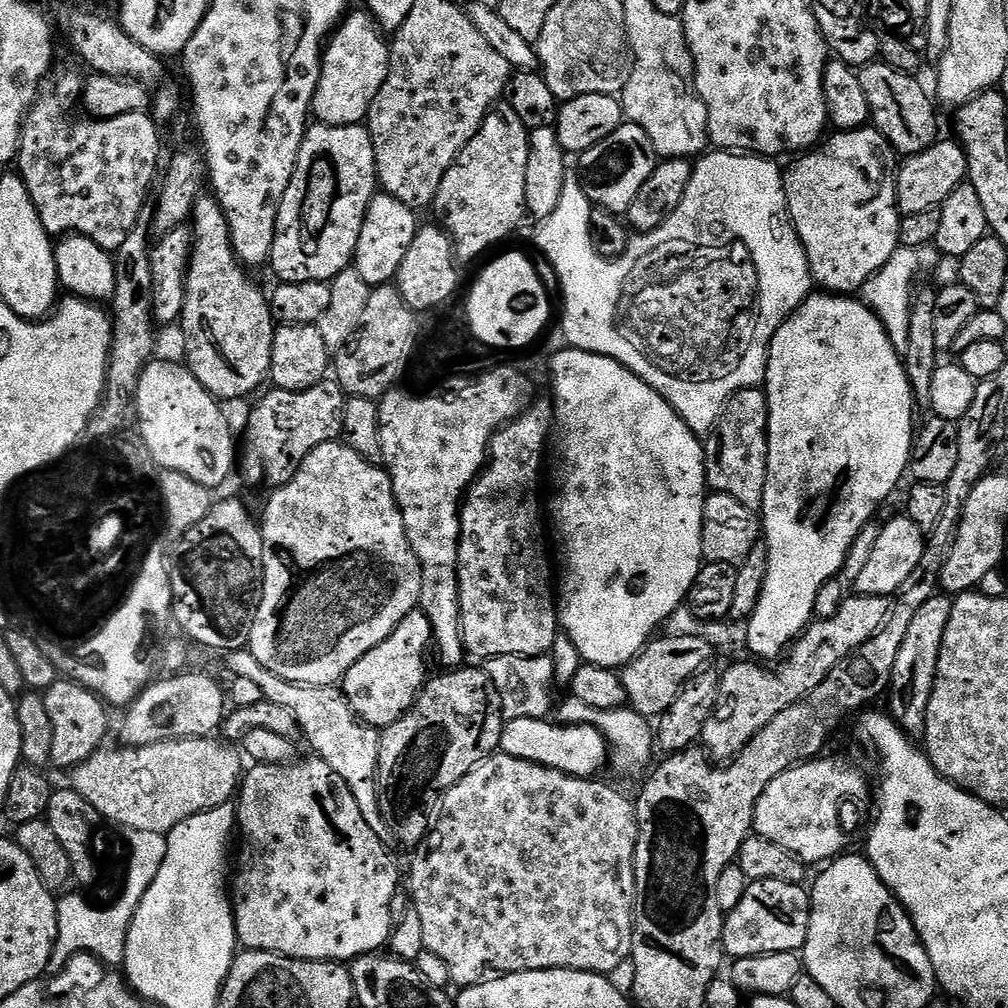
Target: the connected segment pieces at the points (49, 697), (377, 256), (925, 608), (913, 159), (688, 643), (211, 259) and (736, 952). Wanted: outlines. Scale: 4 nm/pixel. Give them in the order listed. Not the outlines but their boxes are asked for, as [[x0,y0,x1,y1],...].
[[42,678,109,770],[354,194,418,286],[886,594,952,738],[896,139,968,216],[622,634,714,718],[179,194,278,402],[724,880,812,960]]

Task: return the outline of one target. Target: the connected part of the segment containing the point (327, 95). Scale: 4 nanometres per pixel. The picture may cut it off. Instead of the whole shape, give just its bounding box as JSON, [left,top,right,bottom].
[311,12,389,126]

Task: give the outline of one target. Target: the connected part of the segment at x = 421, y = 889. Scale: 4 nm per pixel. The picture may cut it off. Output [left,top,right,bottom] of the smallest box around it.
[406,754,638,986]

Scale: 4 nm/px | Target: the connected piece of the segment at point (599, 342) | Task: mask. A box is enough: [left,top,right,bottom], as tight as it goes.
[536,150,814,438]

